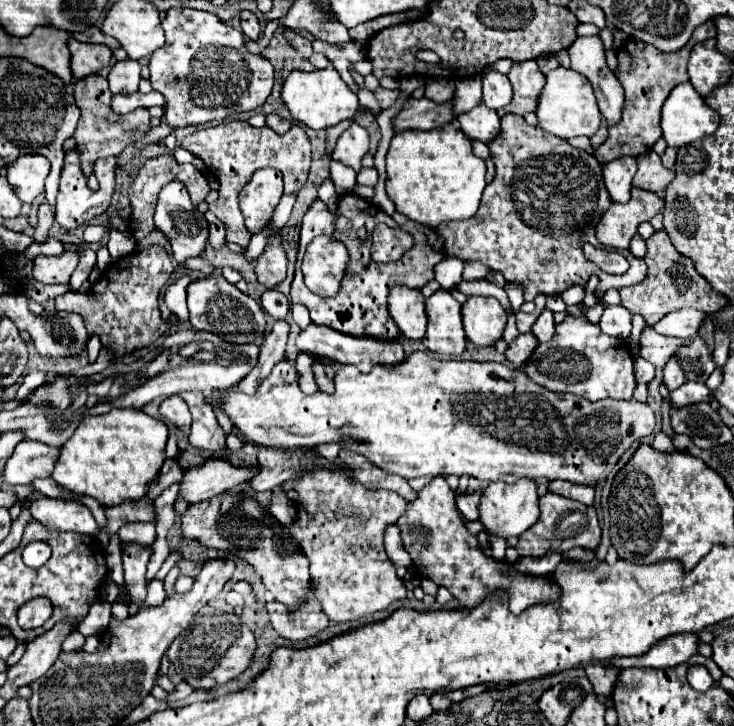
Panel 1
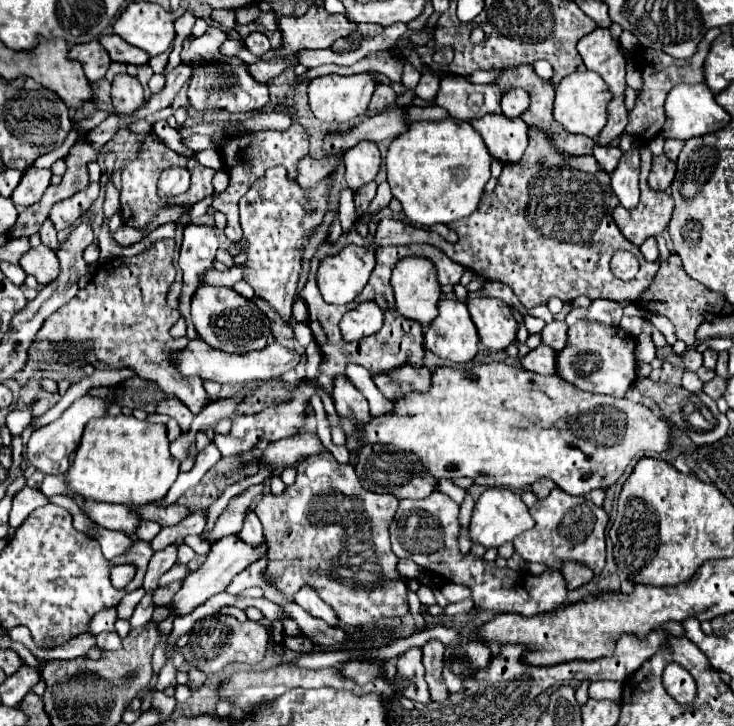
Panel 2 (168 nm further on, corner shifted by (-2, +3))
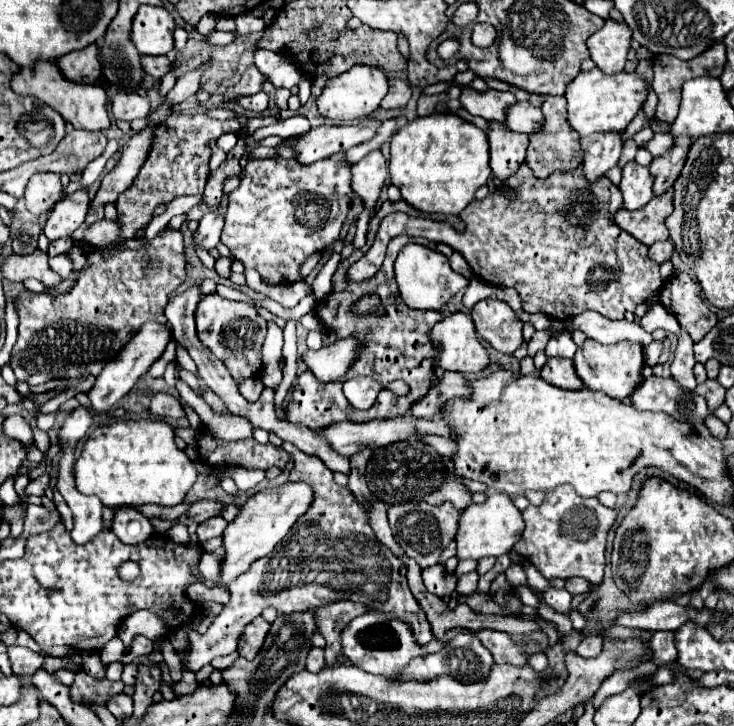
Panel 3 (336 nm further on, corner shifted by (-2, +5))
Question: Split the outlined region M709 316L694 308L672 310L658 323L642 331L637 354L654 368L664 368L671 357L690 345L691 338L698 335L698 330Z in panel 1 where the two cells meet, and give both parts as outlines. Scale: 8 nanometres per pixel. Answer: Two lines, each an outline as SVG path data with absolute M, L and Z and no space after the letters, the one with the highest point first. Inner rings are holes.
M694 308L672 310L655 323L653 328L661 335L688 340L698 335L698 330L709 316Z
M648 326L641 333L637 354L654 365L654 368L664 368L671 357L678 355L679 350L688 347L690 343L691 338L683 340L664 336L655 331L653 326Z

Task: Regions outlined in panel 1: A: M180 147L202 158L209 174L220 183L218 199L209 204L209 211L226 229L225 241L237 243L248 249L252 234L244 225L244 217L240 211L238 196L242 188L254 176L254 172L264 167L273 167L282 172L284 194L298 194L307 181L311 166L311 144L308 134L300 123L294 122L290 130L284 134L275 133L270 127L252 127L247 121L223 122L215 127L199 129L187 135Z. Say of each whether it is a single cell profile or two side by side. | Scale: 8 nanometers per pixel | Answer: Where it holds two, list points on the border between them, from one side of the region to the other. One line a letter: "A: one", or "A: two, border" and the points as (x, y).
A: one

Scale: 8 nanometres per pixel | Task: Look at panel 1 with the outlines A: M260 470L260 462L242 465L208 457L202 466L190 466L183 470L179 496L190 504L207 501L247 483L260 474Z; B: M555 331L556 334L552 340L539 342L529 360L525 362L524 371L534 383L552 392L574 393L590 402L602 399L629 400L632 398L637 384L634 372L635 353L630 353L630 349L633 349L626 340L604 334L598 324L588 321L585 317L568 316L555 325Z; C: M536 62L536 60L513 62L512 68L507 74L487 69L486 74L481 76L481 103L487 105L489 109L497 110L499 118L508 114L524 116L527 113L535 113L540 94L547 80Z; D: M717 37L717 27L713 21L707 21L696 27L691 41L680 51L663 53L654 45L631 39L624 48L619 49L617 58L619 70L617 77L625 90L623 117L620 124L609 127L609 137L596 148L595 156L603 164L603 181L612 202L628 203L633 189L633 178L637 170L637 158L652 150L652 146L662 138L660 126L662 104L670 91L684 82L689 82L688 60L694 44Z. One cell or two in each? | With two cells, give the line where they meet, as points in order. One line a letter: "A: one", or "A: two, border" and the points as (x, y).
A: one
B: one
C: two, border (507, 74), (507, 79), (512, 87), (512, 98), (507, 104), (497, 110)
D: two, border (636, 158), (629, 155), (619, 156), (603, 164)

